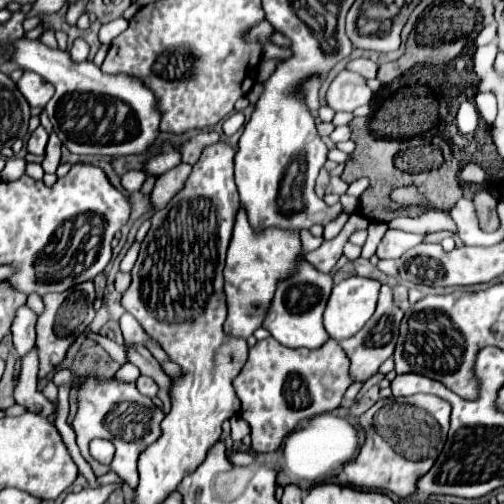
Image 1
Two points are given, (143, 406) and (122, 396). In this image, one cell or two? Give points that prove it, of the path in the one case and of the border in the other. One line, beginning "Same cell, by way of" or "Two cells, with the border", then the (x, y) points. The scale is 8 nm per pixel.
Same cell, by way of (134, 396)

